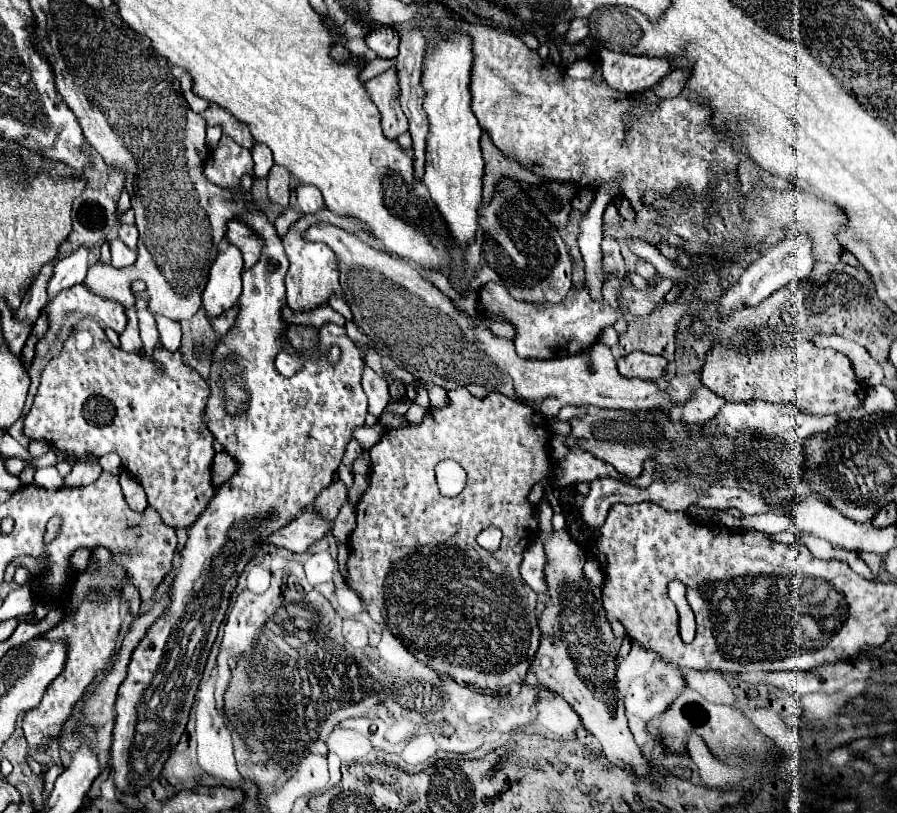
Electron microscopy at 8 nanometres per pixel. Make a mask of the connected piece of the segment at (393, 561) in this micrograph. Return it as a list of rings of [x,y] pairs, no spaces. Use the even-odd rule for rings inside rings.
[[[458,387],[454,391],[448,391],[448,405],[446,407],[432,407],[426,411],[420,425],[406,425],[398,429],[390,429],[382,435],[382,439],[370,449],[370,487],[366,495],[362,497],[360,505],[356,507],[358,525],[354,533],[350,535],[350,559],[348,559],[348,585],[362,595],[366,605],[376,605],[382,613],[384,625],[402,641],[402,645],[424,665],[428,665],[432,671],[436,671],[442,677],[452,677],[458,685],[474,685],[480,689],[488,689],[494,695],[508,691],[514,685],[522,685],[528,673],[528,667],[532,665],[532,659],[536,655],[536,647],[540,647],[540,629],[538,629],[538,617],[540,617],[540,603],[538,595],[520,579],[520,559],[524,549],[528,547],[530,537],[538,535],[538,509],[528,501],[528,495],[532,487],[550,475],[550,457],[546,451],[548,441],[548,427],[540,413],[536,413],[532,407],[512,401],[500,393],[490,393],[484,399],[476,399],[468,393],[466,387]],[[440,459],[454,459],[468,475],[466,487],[456,497],[444,497],[438,491],[438,483],[434,477],[434,467],[440,463]],[[498,527],[502,531],[502,545],[496,553],[490,553],[482,549],[476,543],[476,535],[482,529]],[[406,537],[420,537],[414,541],[414,545],[406,545]]]

